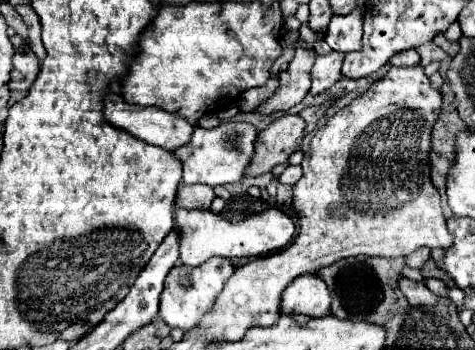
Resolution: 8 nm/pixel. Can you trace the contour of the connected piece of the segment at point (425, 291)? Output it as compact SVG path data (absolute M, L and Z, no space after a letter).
M401 278L399 288L403 290L403 294L407 296L411 306L435 306L439 300L423 282L413 282L409 278Z

